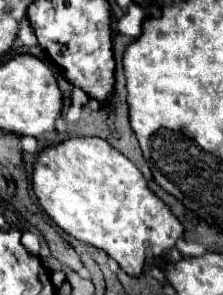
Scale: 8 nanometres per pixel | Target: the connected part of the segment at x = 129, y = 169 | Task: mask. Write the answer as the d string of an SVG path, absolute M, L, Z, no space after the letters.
M73 137L59 143L57 147L41 151L33 171L33 191L47 215L65 233L85 245L103 249L131 277L141 277L149 255L147 245L151 247L153 257L159 257L163 251L175 247L175 241L185 231L171 209L147 187L141 171L127 157L121 157L121 153L117 153L117 149L113 149L105 139L99 137Z

